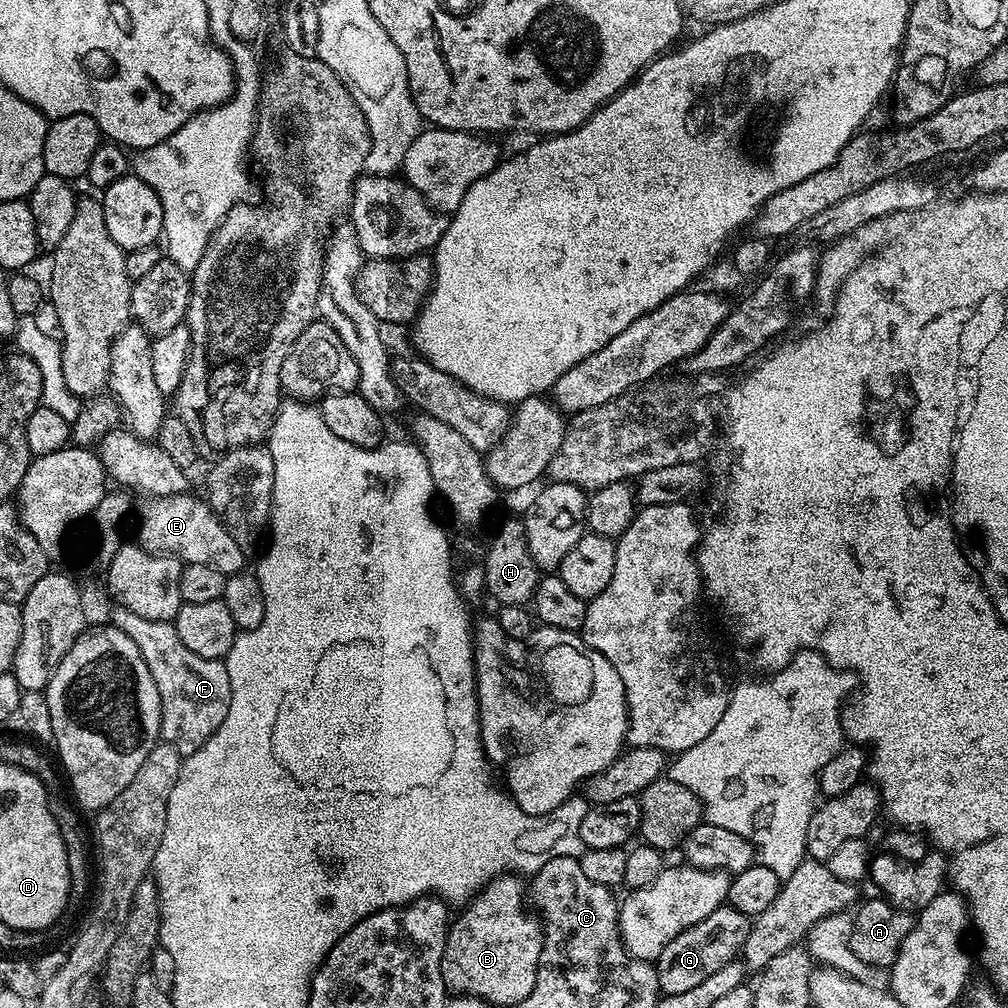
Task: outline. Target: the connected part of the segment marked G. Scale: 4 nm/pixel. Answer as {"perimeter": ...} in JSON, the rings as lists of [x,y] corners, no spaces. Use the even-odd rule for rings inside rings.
{"perimeter":[[[721,906],[714,914],[706,914],[702,922],[682,930],[666,950],[662,950],[659,960],[655,961],[661,993],[665,996],[686,994],[686,990],[706,982],[710,974],[722,970],[726,962],[737,959],[744,951],[746,934],[750,934],[752,920],[746,914],[731,906]]]}

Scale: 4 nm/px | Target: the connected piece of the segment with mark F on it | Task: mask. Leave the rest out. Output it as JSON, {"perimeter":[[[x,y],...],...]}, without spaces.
{"perimeter":[[[119,606],[113,609],[111,627],[126,634],[126,638],[138,646],[138,654],[142,654],[142,662],[146,662],[154,686],[158,686],[158,698],[162,702],[160,735],[163,743],[174,746],[181,757],[193,756],[212,737],[214,730],[222,726],[230,710],[230,674],[224,660],[194,654],[194,650],[187,648],[182,638],[178,638],[175,623],[142,618]]]}

